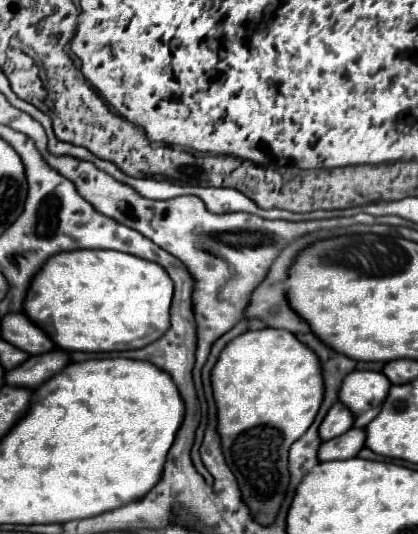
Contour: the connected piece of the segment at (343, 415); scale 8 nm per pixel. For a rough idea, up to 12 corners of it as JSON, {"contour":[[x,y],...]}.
{"contour":[[338,401],[320,425],[322,441],[354,425],[352,411]]}

